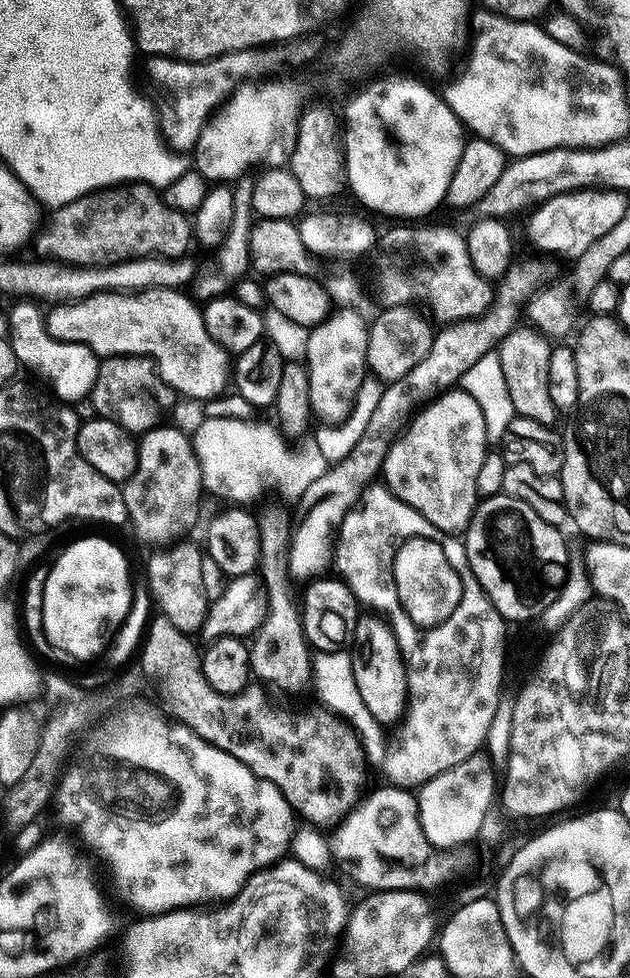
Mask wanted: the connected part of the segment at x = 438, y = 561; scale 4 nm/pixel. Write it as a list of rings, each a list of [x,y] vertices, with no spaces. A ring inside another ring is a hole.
[[[418,536],[405,540],[397,547],[392,565],[393,584],[399,602],[417,627],[441,624],[461,601],[462,584],[455,573],[452,560],[443,546],[433,537]]]

